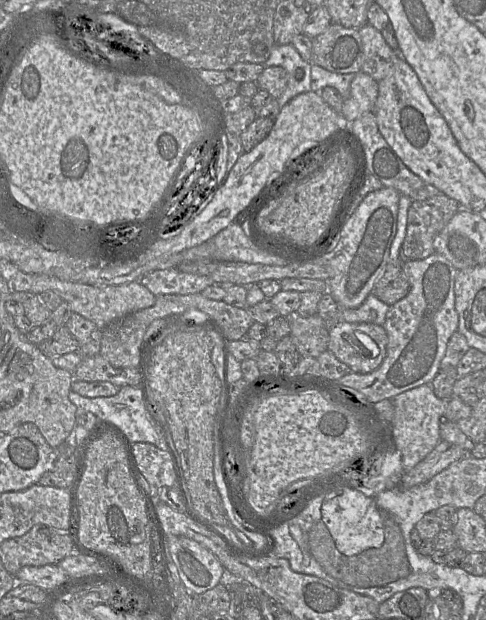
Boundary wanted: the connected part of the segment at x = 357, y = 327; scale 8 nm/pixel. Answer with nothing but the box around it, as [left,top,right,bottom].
[328,321,387,373]

